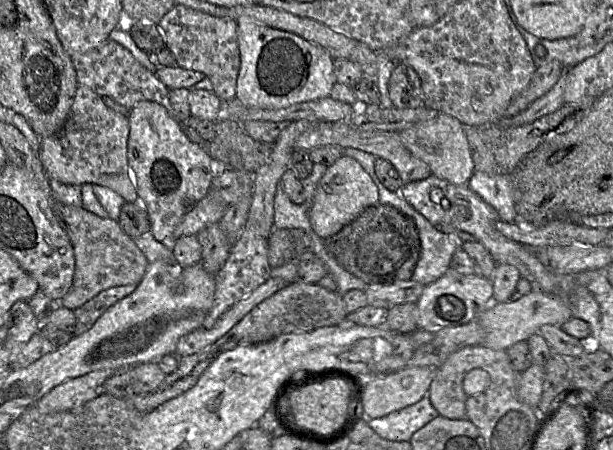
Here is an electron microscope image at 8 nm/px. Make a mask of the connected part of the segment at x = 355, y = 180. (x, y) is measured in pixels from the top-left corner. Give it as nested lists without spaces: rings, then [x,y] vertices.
[[[344,154],[327,167],[317,185],[308,214],[315,233],[326,240],[341,231],[365,209],[377,204],[379,191],[376,184],[359,162]]]

